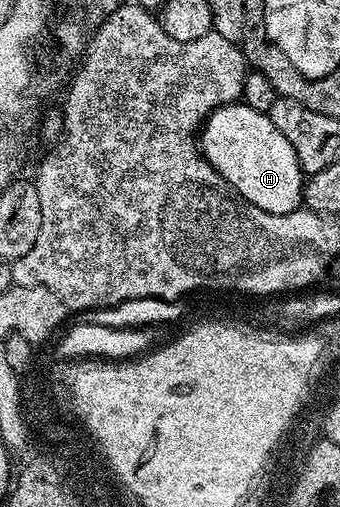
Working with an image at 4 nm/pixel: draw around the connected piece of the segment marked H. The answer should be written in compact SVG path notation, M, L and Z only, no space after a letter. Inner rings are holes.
M246 104L218 106L201 127L199 146L210 165L240 198L249 200L249 204L257 204L257 208L265 208L265 212L274 214L288 214L304 205L305 175L297 160L297 152L293 152L293 144L289 144L289 140L281 136L268 113L255 111Z

